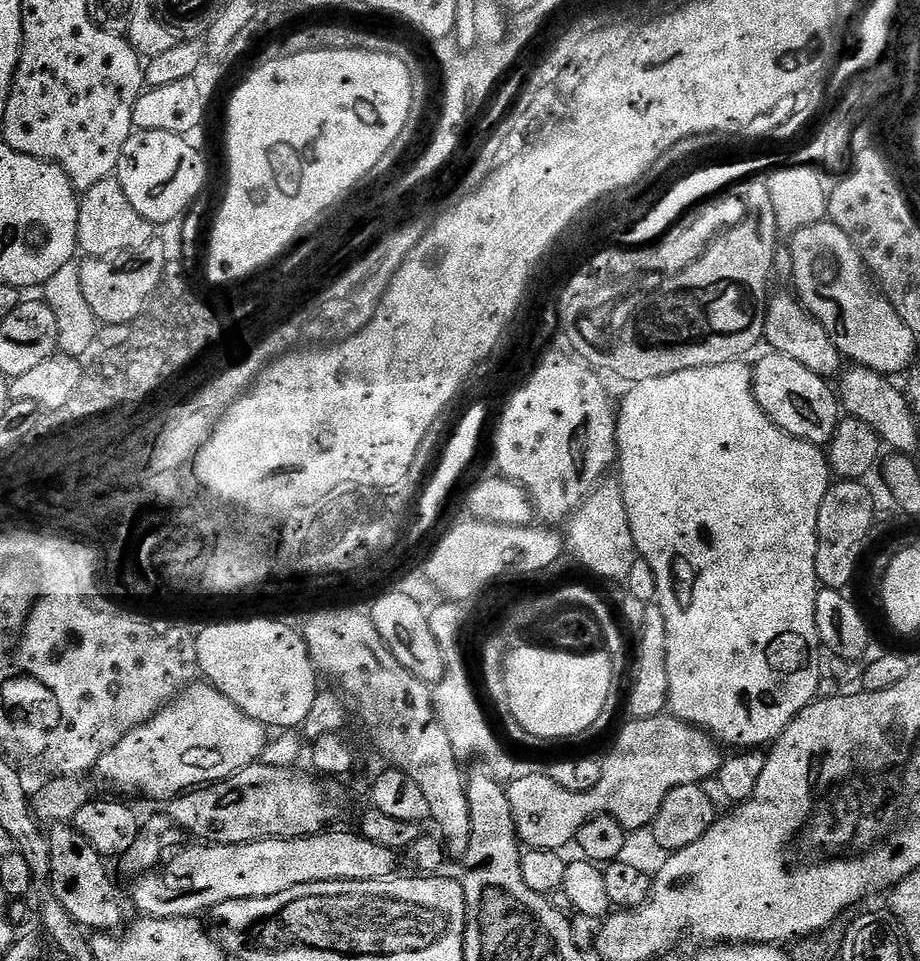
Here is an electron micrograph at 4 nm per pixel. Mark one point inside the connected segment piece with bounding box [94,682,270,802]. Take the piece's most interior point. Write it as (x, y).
(201, 739)

